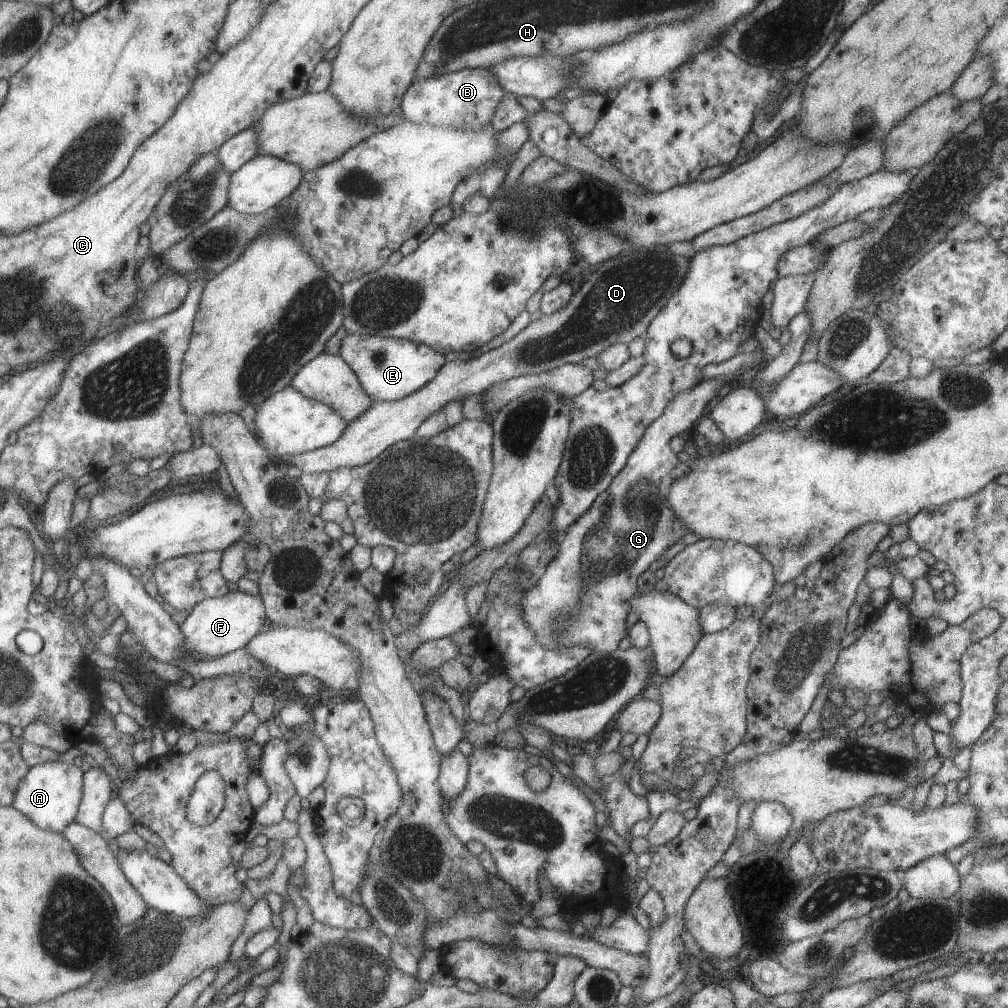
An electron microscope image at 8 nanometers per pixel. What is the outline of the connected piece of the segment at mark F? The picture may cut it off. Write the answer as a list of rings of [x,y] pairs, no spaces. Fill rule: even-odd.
[[[236,591],[227,592],[225,596],[201,600],[178,626],[185,642],[181,646],[181,652],[189,654],[193,660],[224,656],[244,648],[247,642],[259,633],[265,619],[263,602],[258,595]]]

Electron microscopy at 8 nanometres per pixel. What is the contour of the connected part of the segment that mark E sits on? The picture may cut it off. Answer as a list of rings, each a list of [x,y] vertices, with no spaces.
[[[347,334],[341,340],[339,357],[355,374],[359,385],[372,402],[395,401],[413,394],[423,384],[433,380],[445,364],[443,355],[429,346],[406,339],[367,336],[359,338]]]

